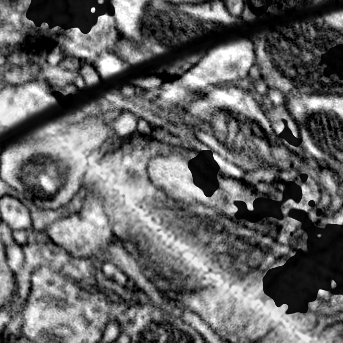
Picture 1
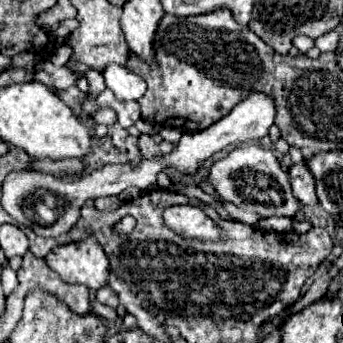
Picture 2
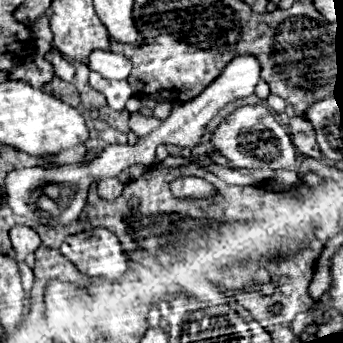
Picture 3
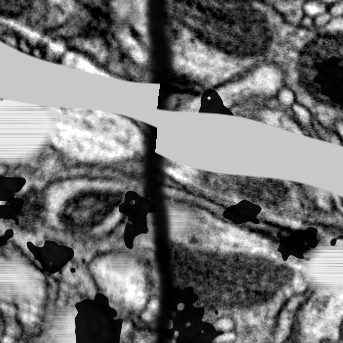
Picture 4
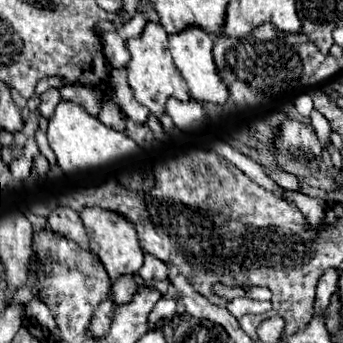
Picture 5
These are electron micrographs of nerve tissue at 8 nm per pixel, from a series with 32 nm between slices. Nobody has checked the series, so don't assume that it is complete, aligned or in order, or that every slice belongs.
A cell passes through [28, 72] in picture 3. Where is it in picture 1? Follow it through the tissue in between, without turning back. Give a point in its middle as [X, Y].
[52, 75]

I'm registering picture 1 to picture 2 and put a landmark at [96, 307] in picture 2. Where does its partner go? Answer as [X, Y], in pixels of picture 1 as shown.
[103, 282]

